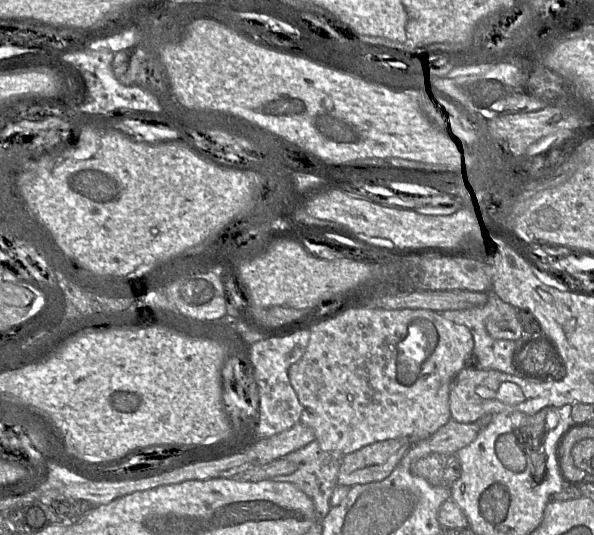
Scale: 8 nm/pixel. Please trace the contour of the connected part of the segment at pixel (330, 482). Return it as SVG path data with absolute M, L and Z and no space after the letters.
M317 440L287 454L284 458L296 465L296 470L287 475L279 475L272 480L295 485L314 503L319 519L331 509L331 496L338 485L341 453L324 451Z

